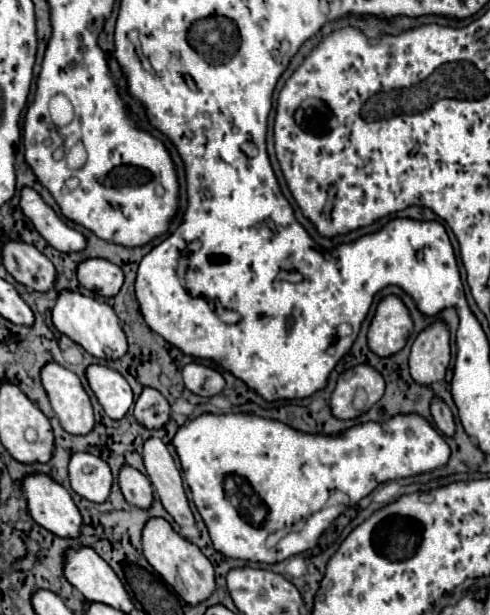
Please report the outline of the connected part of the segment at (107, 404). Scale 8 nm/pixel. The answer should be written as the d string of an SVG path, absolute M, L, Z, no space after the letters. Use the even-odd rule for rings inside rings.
M89 365L85 375L103 411L111 419L125 417L125 413L133 405L133 393L129 383L115 369L105 365Z

